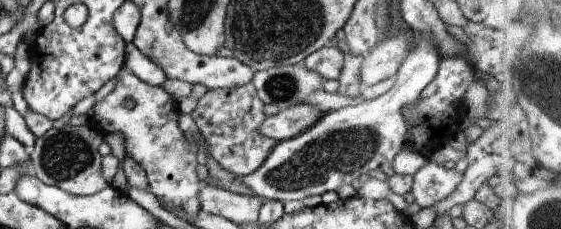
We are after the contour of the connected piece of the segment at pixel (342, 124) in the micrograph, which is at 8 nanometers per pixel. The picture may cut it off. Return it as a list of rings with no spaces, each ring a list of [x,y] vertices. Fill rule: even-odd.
[[[415,31],[414,47],[401,64],[396,83],[391,90],[374,100],[326,112],[309,129],[295,137],[278,142],[259,169],[246,176],[238,176],[238,180],[263,201],[287,202],[290,199],[303,199],[307,195],[322,195],[329,190],[336,191],[343,181],[351,184],[351,181],[355,181],[357,177],[367,178],[366,173],[371,171],[383,171],[385,175],[390,176],[393,173],[391,162],[401,150],[406,148],[408,141],[407,124],[401,114],[401,107],[415,106],[421,101],[422,91],[438,77],[441,61],[443,59],[432,38]]]

